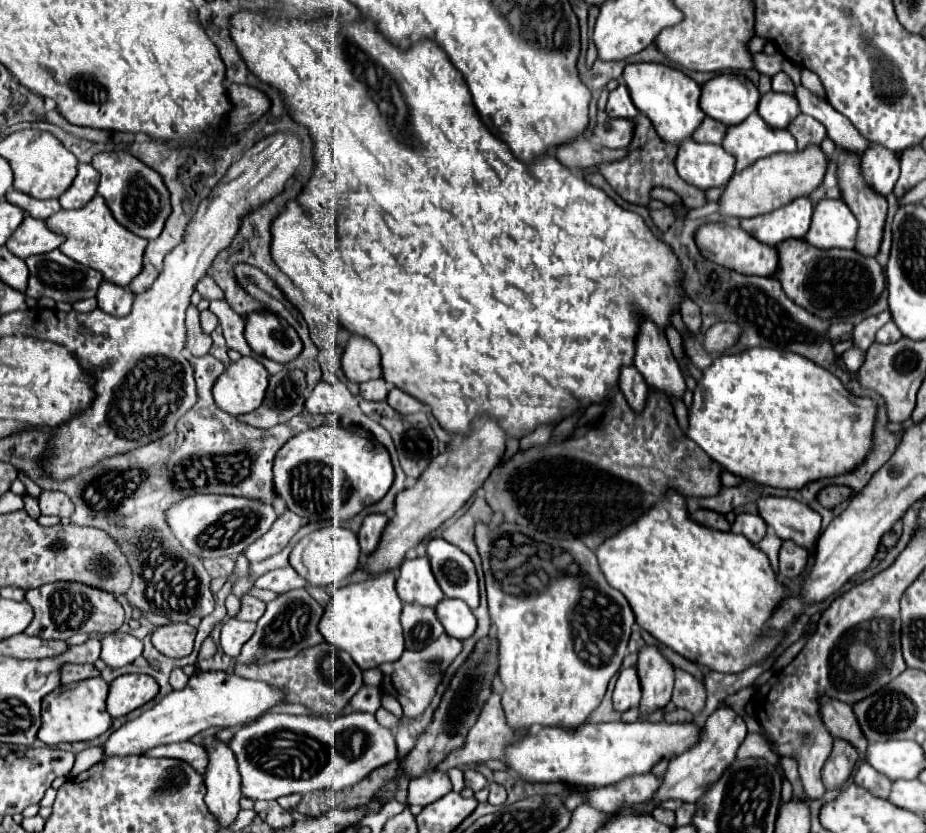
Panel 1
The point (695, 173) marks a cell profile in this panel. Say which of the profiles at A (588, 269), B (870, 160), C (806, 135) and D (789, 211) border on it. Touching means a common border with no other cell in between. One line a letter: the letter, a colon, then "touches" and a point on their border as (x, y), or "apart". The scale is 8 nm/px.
A: apart
B: apart
C: apart
D: apart

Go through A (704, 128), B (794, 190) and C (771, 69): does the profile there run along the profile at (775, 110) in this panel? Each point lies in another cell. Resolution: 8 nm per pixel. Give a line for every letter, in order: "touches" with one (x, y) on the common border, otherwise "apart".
A: apart
B: apart
C: apart

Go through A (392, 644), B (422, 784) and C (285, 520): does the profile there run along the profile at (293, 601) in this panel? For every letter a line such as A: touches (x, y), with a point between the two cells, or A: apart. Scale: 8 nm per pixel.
A: touches (319, 629)
B: apart
C: apart

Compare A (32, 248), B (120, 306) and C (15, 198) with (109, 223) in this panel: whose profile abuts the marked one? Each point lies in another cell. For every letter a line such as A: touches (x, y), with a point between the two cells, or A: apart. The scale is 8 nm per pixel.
A: touches (54, 233)
B: touches (115, 283)
C: touches (52, 214)

